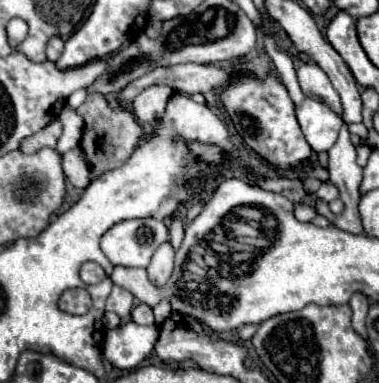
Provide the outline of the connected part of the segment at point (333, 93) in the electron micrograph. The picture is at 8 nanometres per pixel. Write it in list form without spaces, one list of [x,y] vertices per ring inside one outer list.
[[[305,62],[297,68],[297,78],[299,78],[299,86],[305,94],[309,94],[311,98],[319,98],[323,102],[327,102],[337,114],[343,112],[341,108],[341,100],[337,90],[333,88],[333,84],[329,82],[327,74],[315,64],[315,62]]]

